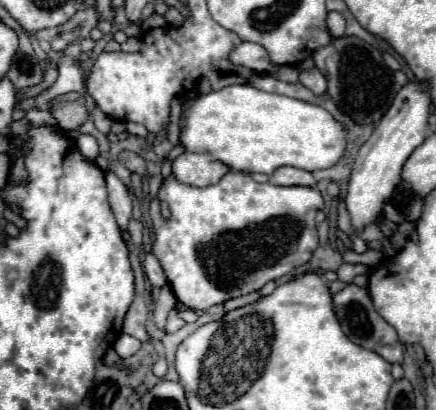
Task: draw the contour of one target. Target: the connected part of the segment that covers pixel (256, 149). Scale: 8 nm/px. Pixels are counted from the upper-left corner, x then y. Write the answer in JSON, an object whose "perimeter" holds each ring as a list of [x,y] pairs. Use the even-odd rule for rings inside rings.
{"perimeter":[[[230,85],[220,91],[200,95],[184,111],[184,119],[186,123],[180,135],[180,143],[188,151],[208,151],[212,159],[228,163],[230,169],[242,173],[272,175],[282,165],[292,165],[304,171],[328,169],[334,163],[338,163],[346,149],[346,127],[340,121],[336,121],[324,107],[276,93],[266,93],[252,85]]]}

